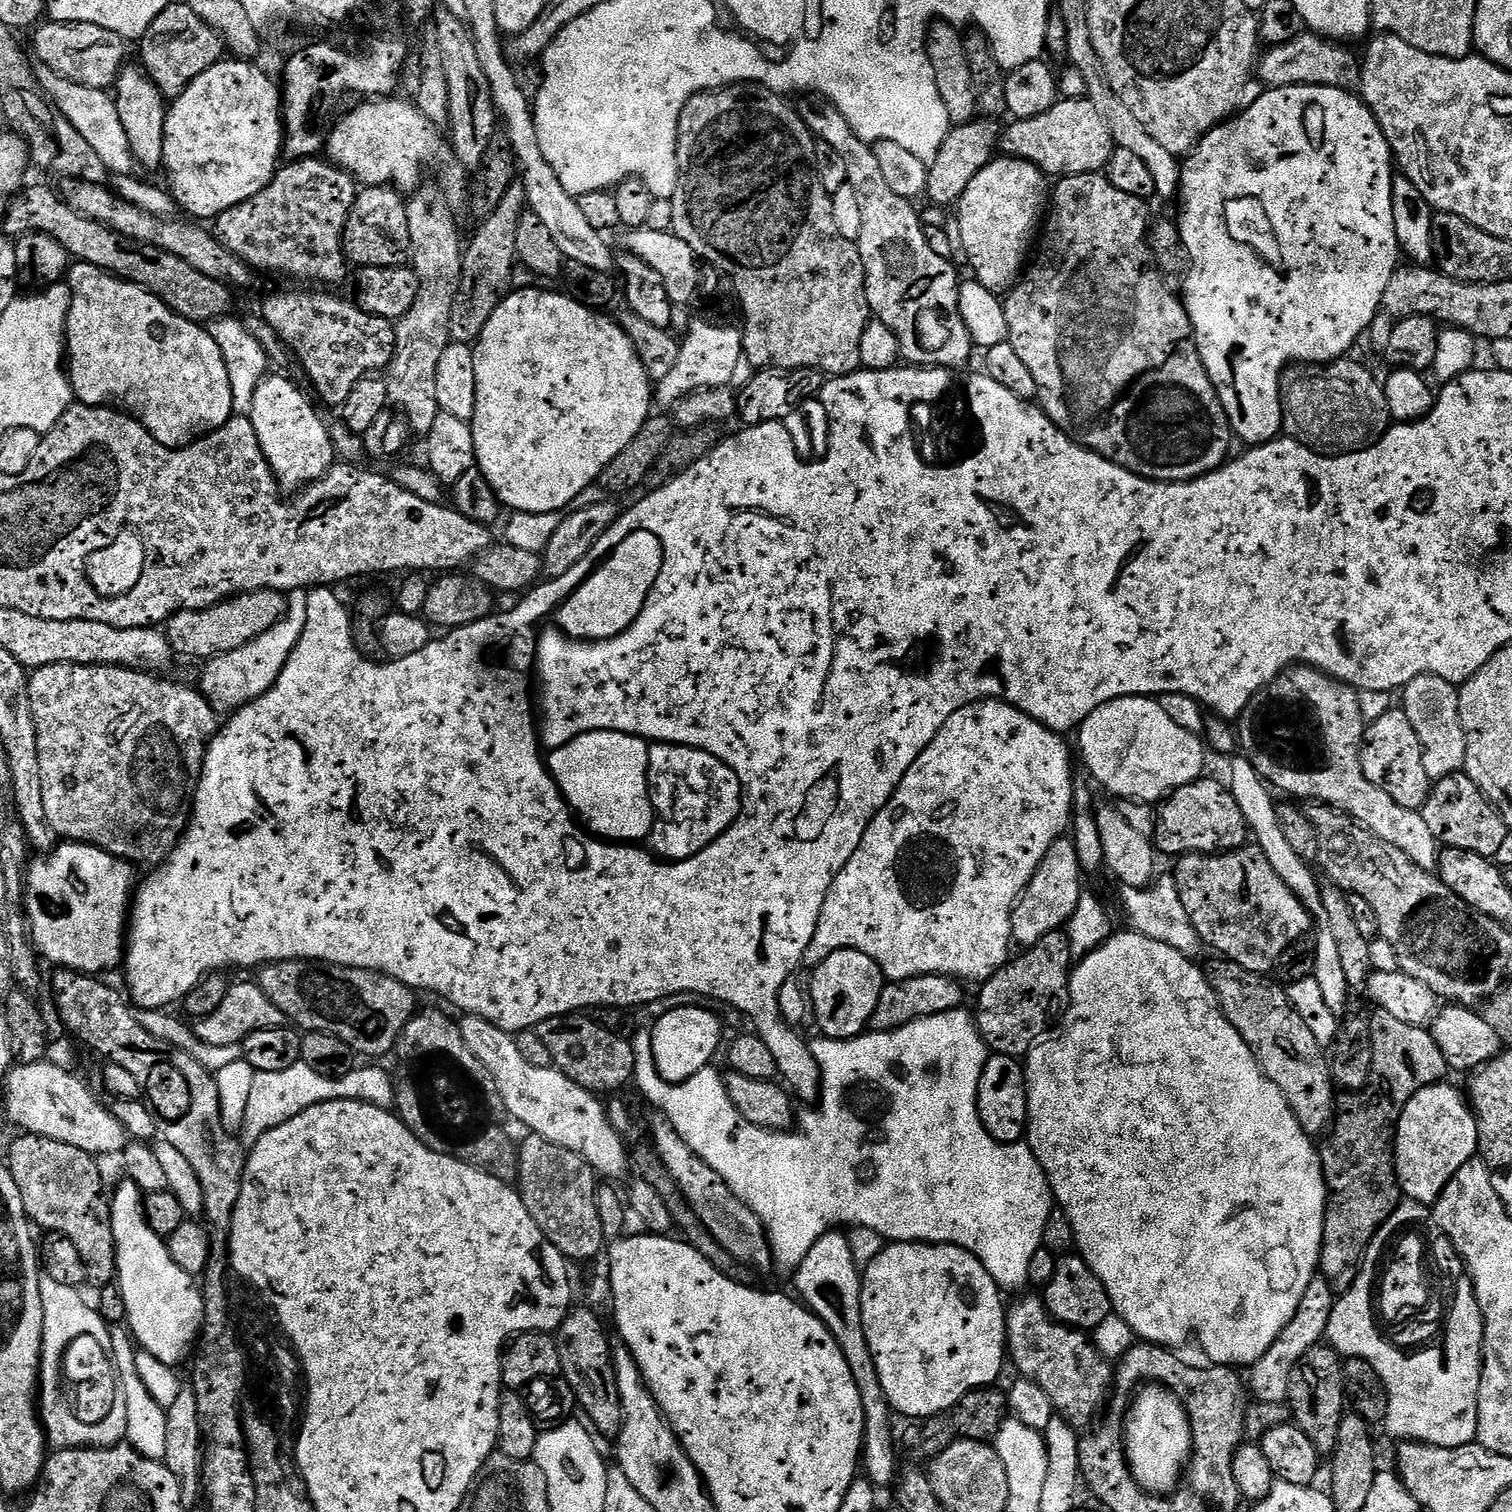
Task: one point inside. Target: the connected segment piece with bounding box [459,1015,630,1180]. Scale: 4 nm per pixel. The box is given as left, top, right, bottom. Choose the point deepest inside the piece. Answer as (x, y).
(549, 1103)

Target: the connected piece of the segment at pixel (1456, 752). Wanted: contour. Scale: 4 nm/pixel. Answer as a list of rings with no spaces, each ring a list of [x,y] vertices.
[[[1429,675],[1419,676],[1402,689],[1402,696],[1404,696],[1402,707],[1406,718],[1410,718],[1410,726],[1414,726],[1414,734],[1418,734],[1418,742],[1422,742],[1426,774],[1429,778],[1435,782],[1461,771],[1466,758],[1466,734],[1462,730],[1462,722],[1460,721],[1460,693],[1457,685],[1446,682],[1446,678]]]

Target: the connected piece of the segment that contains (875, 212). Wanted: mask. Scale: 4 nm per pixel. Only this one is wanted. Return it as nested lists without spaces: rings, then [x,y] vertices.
[[[804,94],[795,101],[794,107],[802,122],[817,140],[826,142],[826,146],[834,146],[834,150],[846,162],[846,178],[849,186],[858,194],[858,207],[862,213],[862,234],[858,247],[864,263],[866,278],[866,294],[871,315],[880,320],[894,334],[900,343],[900,355],[909,365],[926,368],[946,368],[957,370],[974,353],[974,345],[966,330],[966,322],[962,322],[960,313],[961,277],[956,277],[956,264],[946,258],[938,258],[934,250],[930,250],[930,242],[926,242],[925,225],[920,224],[920,216],[915,212],[913,201],[902,198],[890,190],[886,178],[876,157],[876,149],[868,144],[854,130],[850,130],[850,122],[842,118],[838,106],[834,106],[823,96]]]

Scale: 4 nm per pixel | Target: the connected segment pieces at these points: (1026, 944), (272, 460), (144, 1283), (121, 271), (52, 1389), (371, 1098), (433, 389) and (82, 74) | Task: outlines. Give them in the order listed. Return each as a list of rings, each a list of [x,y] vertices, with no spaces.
[[[1061,838],[1046,850],[1046,858],[1038,866],[1034,878],[1026,886],[1024,893],[1012,911],[1012,939],[1021,949],[1034,947],[1046,934],[1061,931],[1078,906],[1082,885],[1082,871],[1079,866],[1075,844],[1071,838]]]
[[[275,374],[269,375],[263,380],[254,394],[250,413],[254,434],[258,434],[258,442],[262,446],[264,457],[272,467],[272,473],[280,481],[281,489],[303,489],[305,486],[313,484],[315,480],[324,479],[328,475],[329,468],[337,463],[338,457],[328,433],[329,425],[324,424],[323,418],[316,413],[317,405],[313,404],[304,397],[304,392],[298,385],[291,384],[286,377],[275,376]]]
[[[131,1182],[123,1183],[117,1186],[116,1193],[111,1193],[110,1203],[112,1206],[112,1229],[114,1230],[114,1242],[116,1243],[116,1280],[120,1285],[122,1299],[125,1302],[126,1327],[131,1333],[132,1339],[143,1351],[154,1354],[154,1358],[158,1358],[158,1362],[166,1362],[166,1366],[179,1369],[181,1367],[180,1363],[184,1359],[187,1361],[197,1347],[200,1333],[204,1326],[204,1294],[201,1285],[190,1274],[186,1274],[186,1270],[182,1270],[182,1266],[178,1266],[178,1262],[174,1262],[174,1258],[170,1258],[170,1250],[168,1249],[165,1237],[154,1234],[154,1230],[150,1230],[150,1226],[146,1222],[144,1196],[141,1193],[140,1187]]]
[[[25,187],[15,197],[14,202],[7,205],[7,208],[8,229],[6,229],[6,232],[9,237],[16,238],[29,232],[46,234],[50,238],[54,238],[54,242],[61,244],[73,261],[98,266],[103,272],[107,272],[109,276],[116,276],[119,280],[128,280],[131,284],[142,286],[150,294],[158,297],[171,312],[175,312],[176,315],[195,324],[207,326],[214,320],[222,320],[233,315],[232,295],[234,295],[234,292],[229,285],[218,282],[214,278],[206,278],[206,274],[194,270],[194,266],[190,266],[190,262],[186,262],[166,250],[158,250],[154,246],[134,242],[130,238],[102,226],[102,222],[94,222],[90,218],[78,214],[64,201],[63,195],[57,189],[55,192],[52,188]]]
[[[41,1275],[40,1293],[42,1294],[42,1314],[44,1315],[44,1333],[42,1334],[42,1354],[40,1355],[40,1378],[38,1381],[38,1415],[44,1426],[44,1435],[47,1443],[53,1449],[62,1448],[110,1448],[118,1444],[118,1438],[125,1441],[126,1434],[126,1410],[123,1406],[117,1406],[98,1422],[100,1428],[84,1428],[86,1422],[82,1422],[76,1416],[76,1409],[68,1395],[64,1382],[64,1356],[72,1342],[82,1337],[95,1338],[102,1349],[110,1353],[112,1348],[109,1325],[100,1316],[97,1309],[87,1304],[79,1295],[77,1289],[70,1286],[61,1286],[54,1282],[54,1278]]]
[[[301,1063],[290,1066],[290,1070],[281,1070],[278,1074],[257,1072],[238,1139],[245,1149],[250,1150],[258,1142],[258,1138],[262,1138],[262,1134],[290,1122],[290,1118],[302,1114],[302,1110],[310,1106],[331,1100],[361,1100],[379,1108],[391,1109],[396,1103],[396,1089],[397,1085],[392,1084],[391,1074],[384,1068],[357,1066],[342,1078],[326,1078]]]
[[[431,182],[421,184],[411,199],[407,201],[407,205],[412,242],[410,267],[416,272],[418,294],[405,316],[395,321],[396,345],[392,360],[386,369],[386,379],[391,407],[408,419],[408,425],[412,427],[412,431],[417,437],[424,438],[434,426],[434,418],[438,418],[441,413],[438,406],[438,362],[441,361],[442,352],[450,343],[452,311],[462,282],[465,245],[462,240],[460,244],[460,228],[456,225],[456,216],[452,213],[452,208],[448,205],[448,200],[438,185],[431,184]]]
[[[44,22],[35,29],[36,54],[45,68],[53,68],[70,82],[78,82],[91,88],[111,89],[125,67],[124,48],[126,41],[114,30],[102,30],[90,22],[77,24],[53,24]]]

